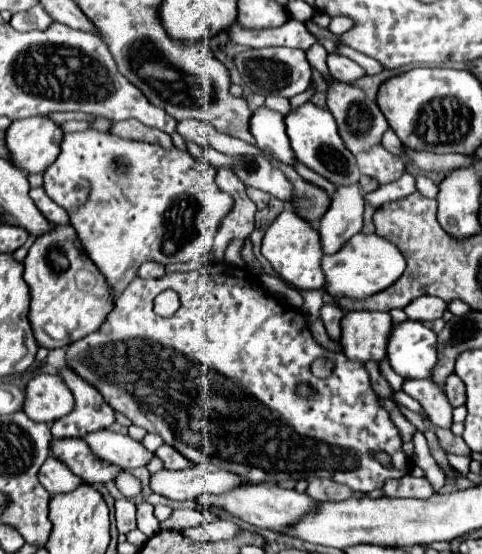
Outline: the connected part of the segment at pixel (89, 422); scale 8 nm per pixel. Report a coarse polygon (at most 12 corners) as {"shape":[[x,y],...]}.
{"shape":[[68,365],[58,375],[74,395],[72,413],[50,425],[56,439],[108,429],[116,411]]}

